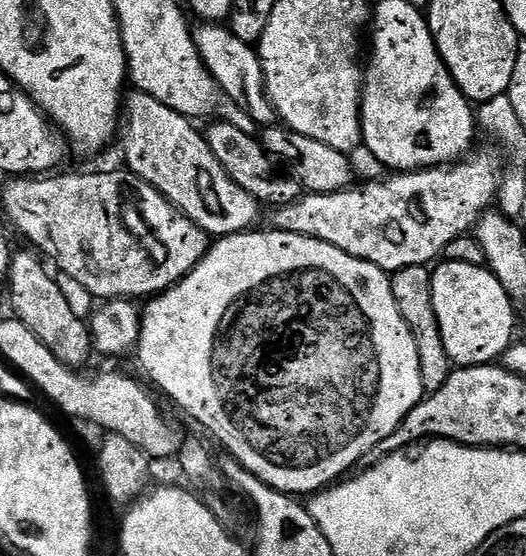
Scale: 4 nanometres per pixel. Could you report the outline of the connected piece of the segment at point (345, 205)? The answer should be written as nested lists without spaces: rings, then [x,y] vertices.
[[[495,151],[475,152],[450,164],[392,174],[383,180],[360,182],[340,192],[301,195],[293,204],[277,208],[271,213],[271,227],[277,232],[293,232],[330,242],[330,246],[338,246],[338,250],[370,262],[389,274],[406,266],[431,265],[437,258],[443,257],[450,242],[469,235],[497,199],[502,171],[501,157]]]

